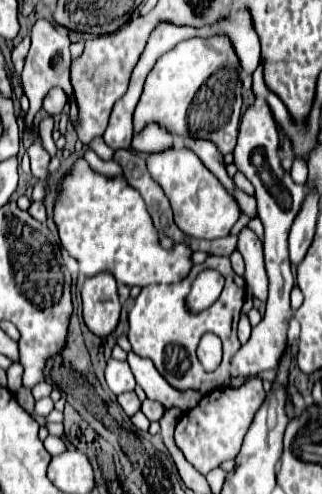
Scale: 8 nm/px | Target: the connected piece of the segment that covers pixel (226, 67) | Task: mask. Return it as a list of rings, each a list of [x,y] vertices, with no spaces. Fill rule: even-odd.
[[[214,35],[206,39],[192,37],[180,41],[170,53],[164,53],[148,73],[144,93],[134,111],[134,131],[140,131],[146,123],[156,121],[174,133],[210,139],[222,153],[232,153],[236,147],[238,123],[242,115],[240,91],[240,61],[226,35]]]

